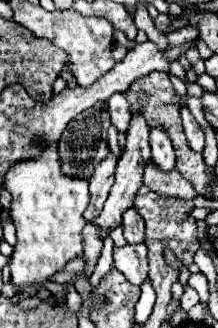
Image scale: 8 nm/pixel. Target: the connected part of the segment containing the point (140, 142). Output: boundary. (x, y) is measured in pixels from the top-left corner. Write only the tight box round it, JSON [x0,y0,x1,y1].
[94,112,150,230]

